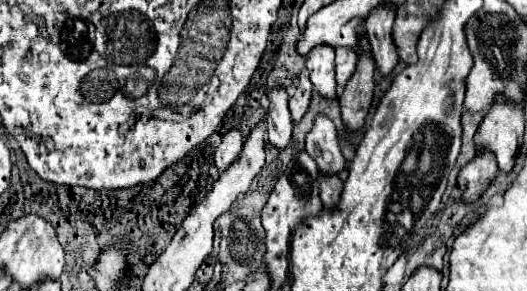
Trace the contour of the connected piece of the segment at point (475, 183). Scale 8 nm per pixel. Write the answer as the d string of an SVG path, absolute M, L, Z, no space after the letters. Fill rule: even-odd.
M488 149L478 151L474 159L470 159L458 173L458 187L464 189L464 199L466 201L478 199L486 189L488 181L494 179L496 173L498 173L498 165L492 151Z

